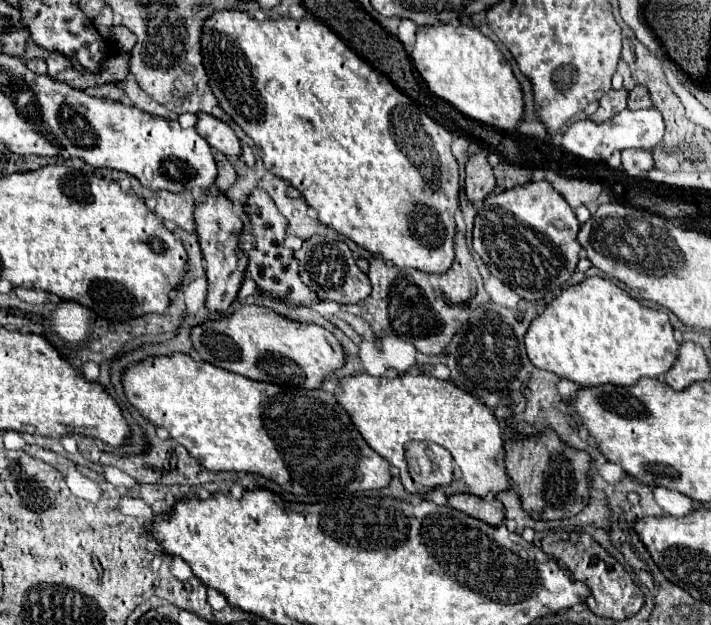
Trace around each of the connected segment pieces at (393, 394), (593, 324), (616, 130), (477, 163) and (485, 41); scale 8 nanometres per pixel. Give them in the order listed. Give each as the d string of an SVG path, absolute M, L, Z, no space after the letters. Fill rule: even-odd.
M360 372L360 374L340 378L338 386L342 388L342 392L336 394L336 400L348 412L354 428L362 434L366 444L376 454L386 458L398 470L402 470L404 446L410 440L426 440L426 442L434 442L434 444L440 444L442 448L446 448L462 472L462 476L458 480L454 480L450 486L446 486L448 494L466 492L466 494L486 496L488 492L496 494L496 492L510 488L510 480L508 480L508 474L502 464L502 436L500 436L498 420L494 418L492 410L488 406L480 404L470 392L456 388L452 382L442 382L442 380L436 380L436 378L432 378L428 374L420 374L420 372L408 372L408 374L396 376L396 378L370 376L366 372Z
M592 276L580 284L562 290L562 294L556 296L544 308L544 312L532 320L524 342L528 358L536 368L554 372L556 376L572 380L580 386L632 386L640 378L654 378L658 374L664 374L678 356L678 342L674 342L674 332L668 322L668 314L662 310L642 306L614 282L600 276Z
M646 108L646 110L624 110L616 114L608 124L592 124L592 120L580 120L574 122L566 132L562 148L572 152L574 156L586 158L586 160L608 160L614 150L624 150L624 148L636 148L636 150L654 150L658 144L662 144L666 132L666 124L662 114L656 108Z
M472 154L468 164L466 164L466 198L476 204L480 200L484 200L492 190L496 188L494 182L494 172L492 166L488 164L484 154Z
M462 24L422 26L410 56L428 88L468 118L496 128L514 128L520 122L524 110L520 84L498 46L478 28Z

